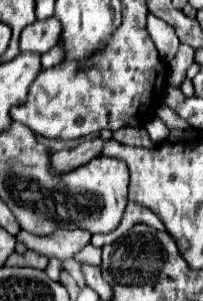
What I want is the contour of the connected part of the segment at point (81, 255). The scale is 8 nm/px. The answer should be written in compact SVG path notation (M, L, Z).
M88 244L88 246L84 246L84 248L74 256L74 260L80 262L80 264L94 264L94 266L98 266L98 264L100 264L100 250L94 248L92 244Z

